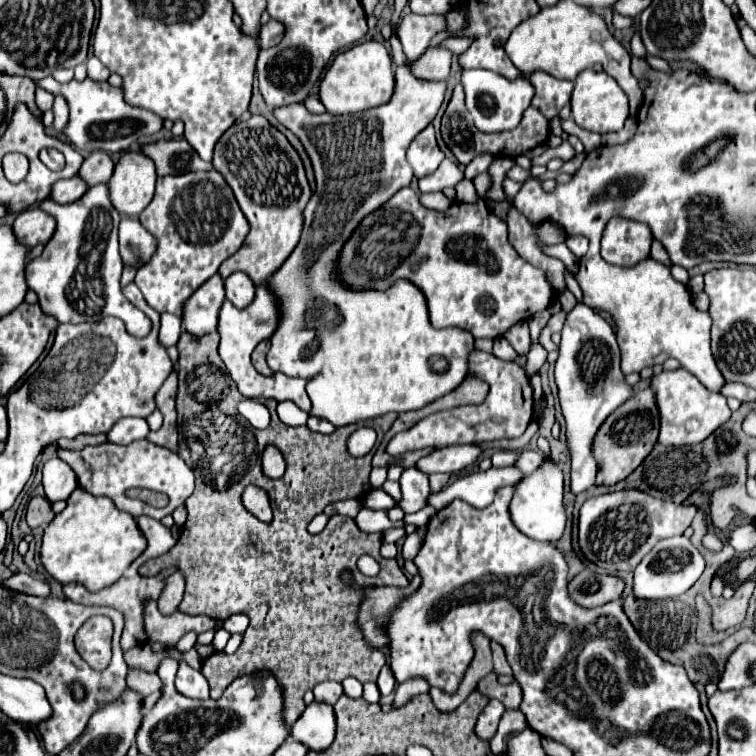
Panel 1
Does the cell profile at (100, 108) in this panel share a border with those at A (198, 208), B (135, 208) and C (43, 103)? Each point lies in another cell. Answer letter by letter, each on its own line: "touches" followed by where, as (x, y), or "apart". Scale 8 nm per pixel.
A: apart
B: touches (124, 151)
C: touches (45, 89)

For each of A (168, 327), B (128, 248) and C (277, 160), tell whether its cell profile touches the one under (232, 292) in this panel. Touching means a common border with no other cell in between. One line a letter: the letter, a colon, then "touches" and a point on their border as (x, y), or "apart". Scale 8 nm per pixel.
A: apart
B: apart
C: touches (245, 273)

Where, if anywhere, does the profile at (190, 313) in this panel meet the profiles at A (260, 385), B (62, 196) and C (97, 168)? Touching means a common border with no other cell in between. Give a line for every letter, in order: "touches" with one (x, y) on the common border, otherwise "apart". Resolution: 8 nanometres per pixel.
A: touches (218, 313)
B: apart
C: apart

